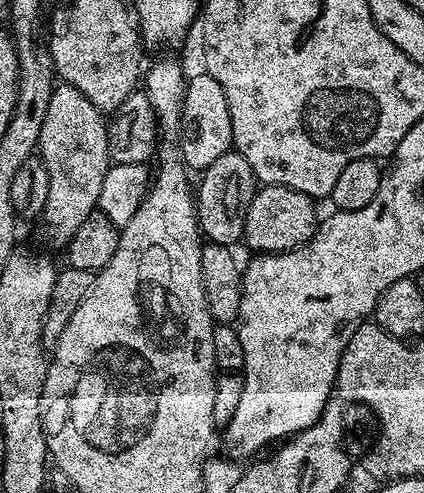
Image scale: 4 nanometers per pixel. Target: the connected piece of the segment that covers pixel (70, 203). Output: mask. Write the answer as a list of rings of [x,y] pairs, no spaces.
[[[58,81],[51,92],[51,104],[47,104],[47,117],[39,132],[37,150],[47,168],[49,195],[43,211],[45,234],[61,248],[68,247],[75,228],[97,209],[99,192],[103,189],[103,176],[110,168],[107,136],[109,127],[106,115],[79,88]]]

